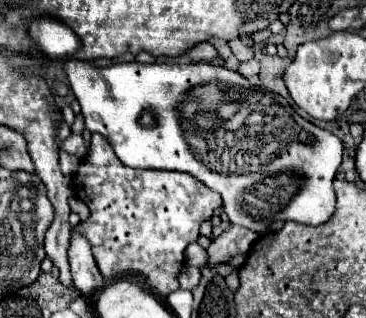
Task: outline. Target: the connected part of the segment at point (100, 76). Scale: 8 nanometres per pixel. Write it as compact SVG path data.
M52 16L30 20L28 36L46 58L62 66L74 96L80 100L86 128L90 132L100 132L126 166L142 170L180 170L196 176L208 188L220 192L224 200L224 212L228 214L230 222L254 232L260 232L274 220L292 220L318 226L334 214L336 196L332 180L342 162L342 142L332 132L318 128L306 118L298 116L286 98L268 90L262 92L260 84L244 78L234 70L228 70L226 66L208 62L118 62L100 68L92 62L70 56L82 48L80 38L72 32L70 26L54 20Z

